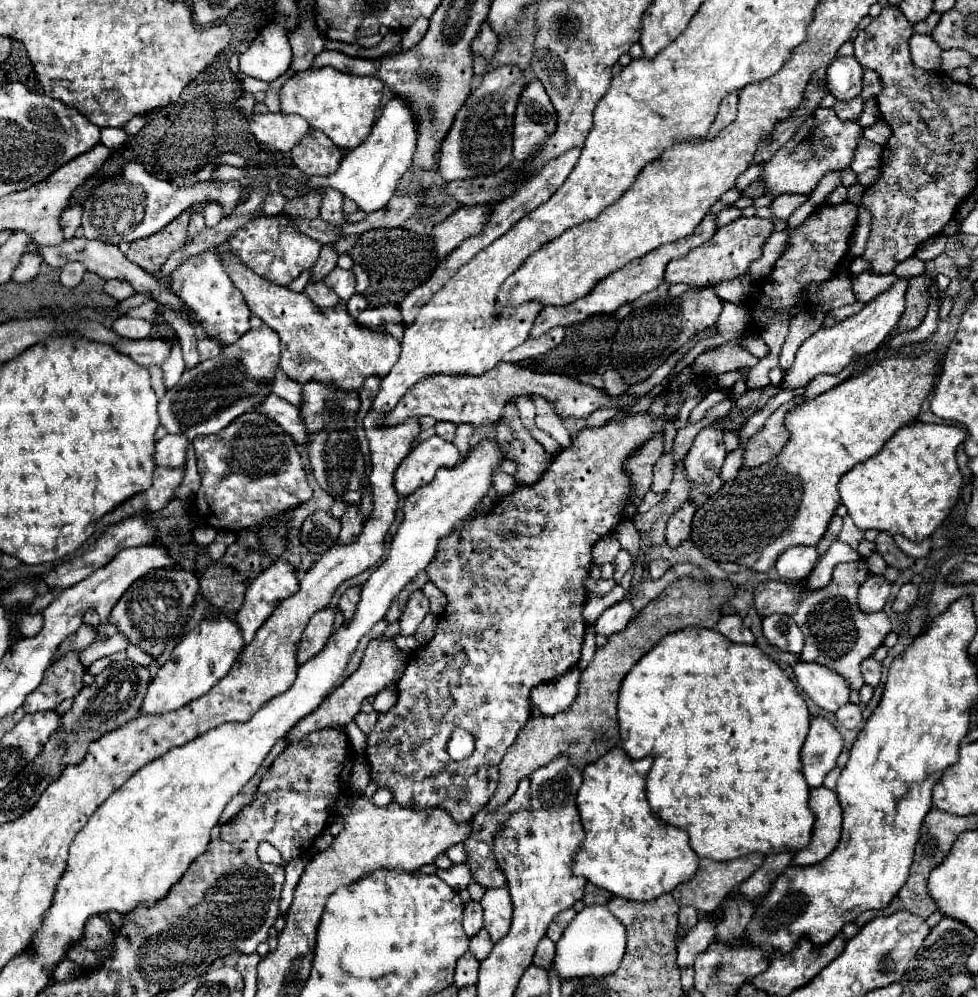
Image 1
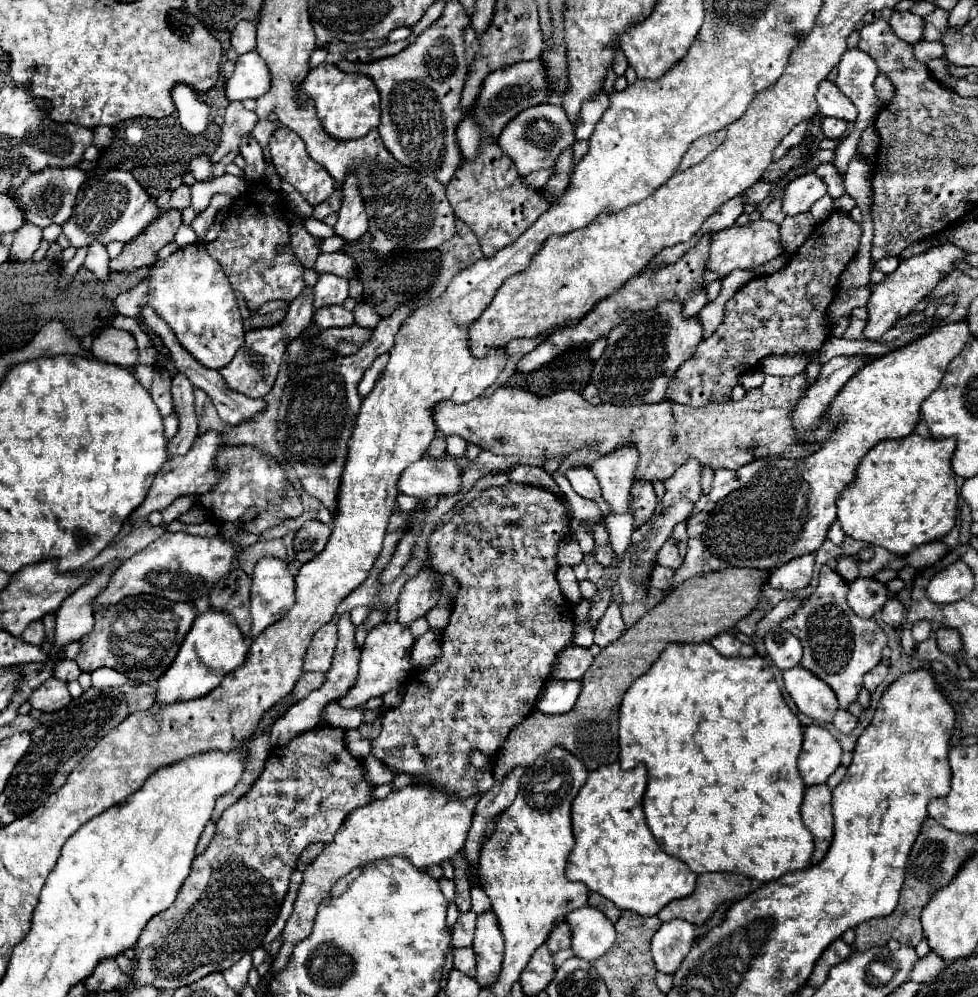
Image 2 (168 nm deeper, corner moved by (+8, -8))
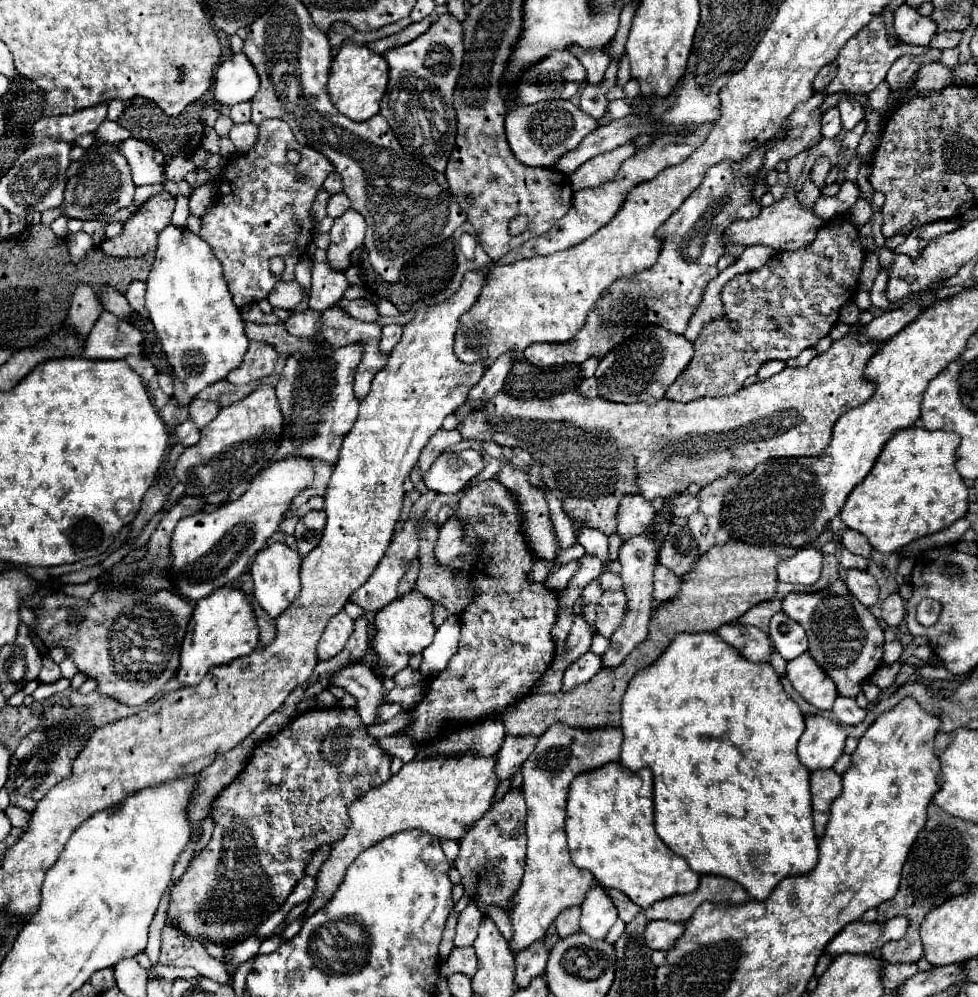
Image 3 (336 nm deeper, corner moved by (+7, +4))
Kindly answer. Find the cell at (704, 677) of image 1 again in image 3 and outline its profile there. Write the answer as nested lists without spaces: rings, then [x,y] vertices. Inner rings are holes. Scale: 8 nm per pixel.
[[[714,632],[702,634],[678,634],[674,642],[666,648],[666,652],[656,658],[656,662],[648,664],[646,668],[638,670],[630,680],[624,700],[622,700],[622,722],[620,722],[624,742],[620,764],[628,770],[650,768],[654,774],[654,818],[656,818],[656,832],[662,842],[676,852],[678,856],[686,858],[690,868],[698,874],[720,874],[740,882],[752,898],[766,900],[772,888],[790,874],[806,874],[810,868],[816,866],[818,860],[818,840],[812,828],[812,810],[810,810],[810,772],[798,760],[796,744],[804,732],[804,716],[800,708],[792,702],[792,698],[784,692],[782,682],[770,662],[750,662],[730,644],[726,644]]]

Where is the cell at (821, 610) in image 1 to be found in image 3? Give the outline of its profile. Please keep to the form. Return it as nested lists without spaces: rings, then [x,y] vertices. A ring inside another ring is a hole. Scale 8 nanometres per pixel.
[[[834,584],[818,592],[790,592],[782,598],[782,612],[786,612],[792,620],[796,620],[808,636],[808,654],[816,660],[816,664],[834,680],[838,692],[848,698],[856,698],[862,692],[862,684],[870,678],[870,674],[882,662],[882,646],[884,646],[884,630],[874,614],[862,606],[852,594],[836,594],[832,592]]]

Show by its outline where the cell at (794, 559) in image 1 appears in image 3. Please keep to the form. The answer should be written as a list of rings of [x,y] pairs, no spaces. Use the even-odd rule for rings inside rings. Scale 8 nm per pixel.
[[[806,546],[800,548],[792,558],[786,558],[778,564],[778,580],[810,586],[820,578],[822,554],[818,548]]]

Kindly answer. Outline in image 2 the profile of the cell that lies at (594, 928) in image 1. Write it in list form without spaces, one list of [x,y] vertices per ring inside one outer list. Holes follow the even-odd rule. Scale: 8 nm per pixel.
[[[591,906],[573,910],[567,916],[567,924],[573,932],[571,948],[577,958],[593,962],[601,958],[615,942],[615,928],[609,918]]]

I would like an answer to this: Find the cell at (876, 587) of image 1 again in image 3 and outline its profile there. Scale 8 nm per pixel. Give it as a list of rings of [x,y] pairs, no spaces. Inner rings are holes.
[[[850,568],[846,572],[846,586],[864,606],[870,608],[878,602],[878,582],[870,572]]]

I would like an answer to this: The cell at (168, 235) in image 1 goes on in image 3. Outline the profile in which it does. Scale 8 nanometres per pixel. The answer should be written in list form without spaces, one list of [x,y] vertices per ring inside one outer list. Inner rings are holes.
[[[160,192],[144,202],[132,220],[128,220],[116,238],[104,240],[100,250],[106,256],[142,256],[156,250],[158,234],[170,224],[176,198],[168,192]]]

